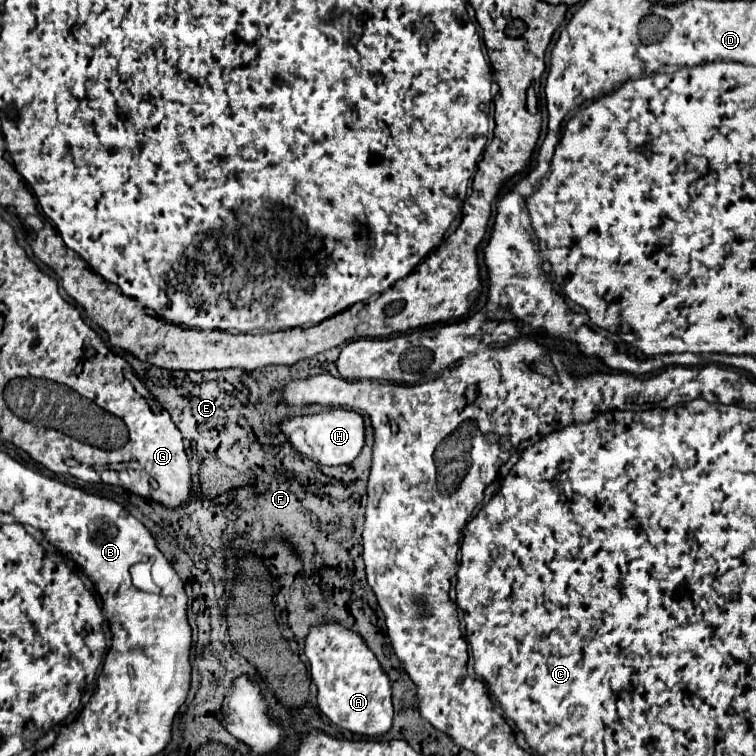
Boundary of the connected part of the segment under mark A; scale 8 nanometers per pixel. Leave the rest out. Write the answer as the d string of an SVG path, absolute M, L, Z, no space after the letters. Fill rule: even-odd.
M336 623L318 625L310 629L304 651L310 661L312 681L318 687L318 707L332 723L366 737L384 735L392 727L390 679L358 633Z

